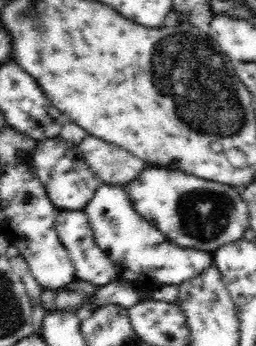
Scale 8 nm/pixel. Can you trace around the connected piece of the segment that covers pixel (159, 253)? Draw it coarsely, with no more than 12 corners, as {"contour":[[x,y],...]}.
{"contour":[[101,184],[84,211],[93,243],[125,278],[164,286],[201,276],[208,252],[170,243]]}

